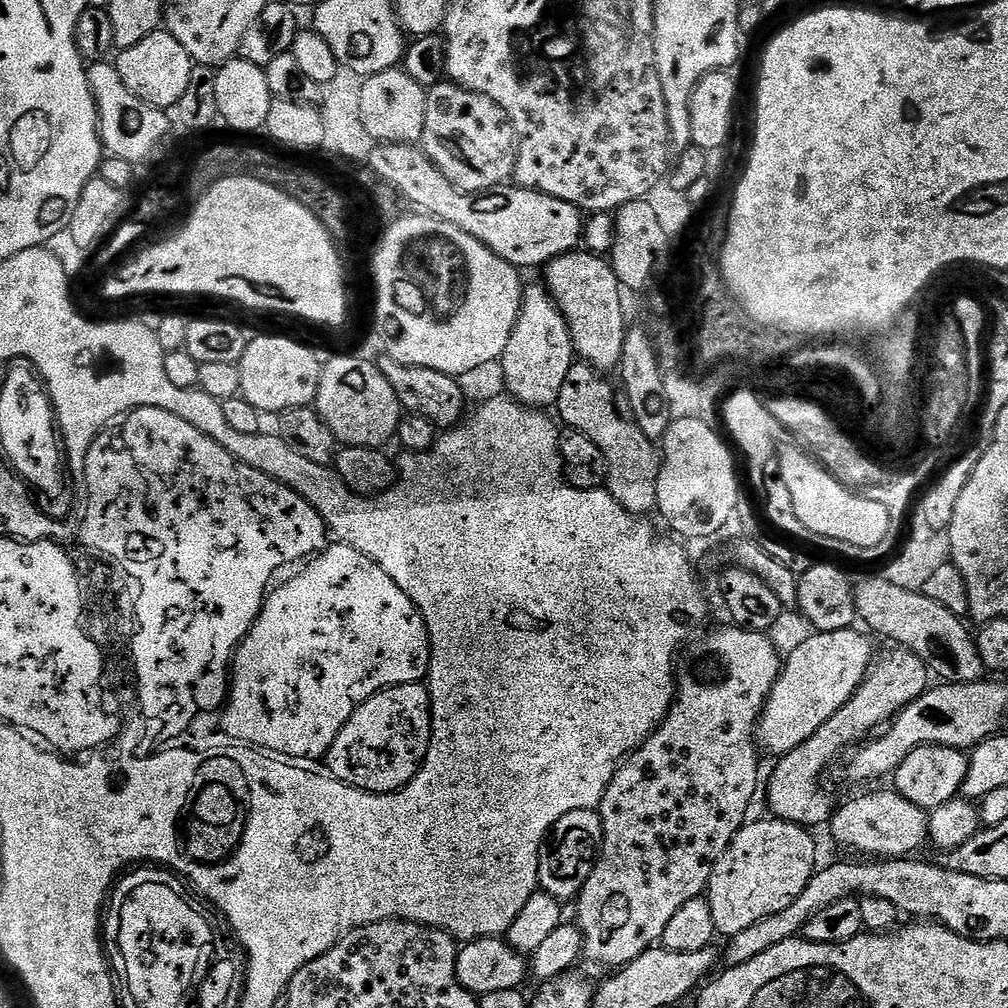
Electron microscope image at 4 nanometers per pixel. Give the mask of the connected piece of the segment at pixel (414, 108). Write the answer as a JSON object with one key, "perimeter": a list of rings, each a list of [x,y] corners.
{"perimeter":[[[399,67],[391,68],[388,72],[379,72],[367,77],[362,86],[362,126],[371,134],[373,141],[386,144],[415,145],[423,132],[426,115],[427,91],[414,78],[407,76]]]}

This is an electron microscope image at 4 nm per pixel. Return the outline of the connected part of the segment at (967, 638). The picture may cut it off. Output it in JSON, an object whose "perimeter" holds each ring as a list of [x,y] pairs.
{"perimeter":[[[877,576],[855,585],[854,600],[857,617],[880,635],[894,640],[899,647],[915,653],[927,664],[929,671],[941,681],[952,684],[972,684],[986,674],[977,654],[976,641],[961,617],[926,598],[923,592],[902,590],[900,586]]]}

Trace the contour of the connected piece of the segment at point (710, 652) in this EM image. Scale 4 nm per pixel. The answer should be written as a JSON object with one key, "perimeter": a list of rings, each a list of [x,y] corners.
{"perimeter":[[[727,626],[728,628],[716,628],[713,632],[708,632],[705,634],[701,640],[693,639],[691,643],[687,645],[681,651],[678,657],[678,663],[676,665],[676,698],[672,701],[672,708],[668,711],[668,717],[666,717],[663,722],[661,722],[660,727],[648,737],[648,741],[642,745],[642,747],[636,749],[619,768],[616,769],[614,778],[610,782],[610,786],[606,786],[606,794],[602,798],[602,802],[599,806],[600,821],[602,822],[602,830],[604,831],[604,845],[600,847],[600,858],[596,861],[594,870],[590,874],[590,878],[586,882],[586,886],[580,891],[578,897],[578,903],[575,905],[576,916],[575,919],[578,921],[578,927],[580,933],[582,934],[582,942],[584,943],[582,956],[585,961],[589,960],[592,964],[597,964],[600,968],[608,968],[607,970],[619,970],[626,967],[630,962],[634,962],[634,958],[638,958],[643,952],[648,951],[650,948],[655,948],[664,939],[664,931],[666,930],[666,925],[670,922],[670,918],[674,918],[674,913],[681,908],[681,906],[686,906],[686,902],[690,902],[690,898],[695,896],[704,896],[707,886],[708,879],[712,873],[712,866],[715,864],[716,859],[721,856],[723,852],[727,850],[730,846],[730,842],[734,837],[736,837],[740,829],[744,827],[746,821],[749,819],[748,807],[752,804],[752,799],[756,796],[756,787],[761,787],[762,776],[760,780],[760,760],[756,757],[756,752],[758,753],[758,741],[756,739],[756,725],[760,722],[760,716],[764,712],[764,704],[768,701],[768,695],[770,690],[774,690],[774,682],[780,676],[780,670],[782,667],[782,656],[776,653],[776,648],[774,645],[768,641],[769,637],[763,632],[747,632],[744,628],[737,628],[735,626]]]}

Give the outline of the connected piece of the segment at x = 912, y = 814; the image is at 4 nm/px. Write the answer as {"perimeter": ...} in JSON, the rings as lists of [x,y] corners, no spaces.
{"perimeter":[[[894,790],[872,792],[869,796],[860,796],[857,800],[848,800],[832,813],[830,829],[832,836],[844,848],[853,848],[856,852],[865,852],[868,858],[908,858],[929,843],[929,813],[923,808],[906,802]]]}

